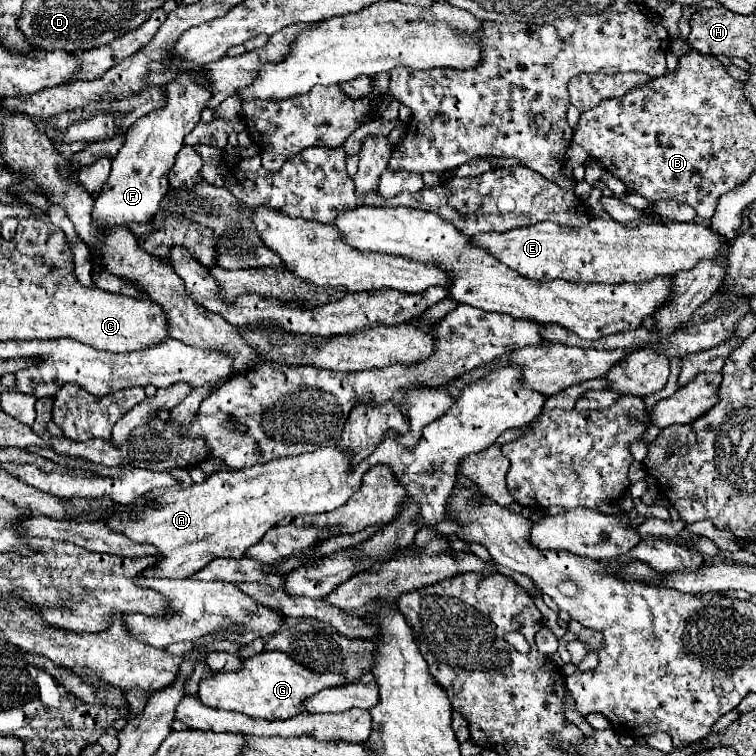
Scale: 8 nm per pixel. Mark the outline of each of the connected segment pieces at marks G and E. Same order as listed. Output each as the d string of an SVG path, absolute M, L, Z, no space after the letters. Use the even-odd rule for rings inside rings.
M262 652L248 660L244 660L238 672L216 672L216 676L200 682L198 700L212 708L236 710L252 718L268 718L268 720L284 720L298 714L304 714L304 700L318 694L324 688L334 688L346 684L342 674L326 672L316 674L310 668L294 662L290 656L282 652Z
M592 218L582 228L568 228L558 226L554 222L538 222L534 226L514 228L508 232L488 232L488 234L476 234L470 238L474 246L484 248L490 256L494 256L498 262L510 266L520 276L526 276L530 280L548 282L548 280L566 280L566 282L578 282L578 284L620 284L620 282L648 282L656 276L668 276L672 278L680 270L690 270L696 266L700 258L714 258L718 250L724 248L718 234L708 230L708 226L702 224L686 224L686 222L672 222L668 224L642 224L638 228L626 228L616 220L602 220Z

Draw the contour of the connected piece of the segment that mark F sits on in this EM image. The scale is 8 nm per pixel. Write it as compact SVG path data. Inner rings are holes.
M194 70L178 74L176 80L166 84L166 106L140 118L126 134L126 142L118 156L112 160L110 176L98 194L92 210L96 228L128 228L130 222L148 222L160 208L160 200L168 192L168 172L174 166L176 154L184 146L184 136L190 134L200 122L200 112L210 100L210 90L198 86Z

